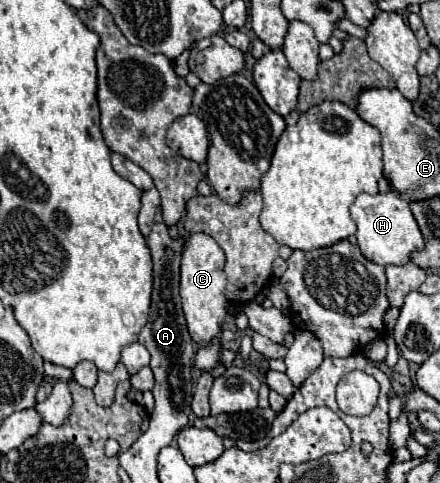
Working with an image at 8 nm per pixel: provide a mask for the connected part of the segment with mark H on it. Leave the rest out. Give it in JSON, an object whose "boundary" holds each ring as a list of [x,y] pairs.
{"boundary":[[[378,193],[378,195],[358,195],[350,207],[352,219],[358,225],[356,237],[362,249],[362,255],[378,265],[402,265],[410,259],[412,251],[424,249],[424,237],[418,229],[418,223],[410,211],[408,201],[404,201],[398,193]]]}

